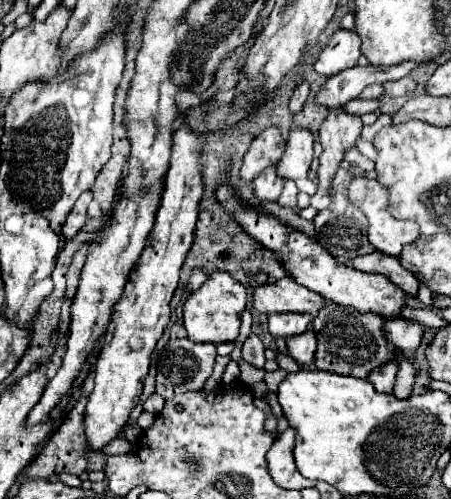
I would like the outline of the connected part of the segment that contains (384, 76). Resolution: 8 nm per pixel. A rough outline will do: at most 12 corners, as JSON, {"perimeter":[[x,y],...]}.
{"perimeter":[[418,65],[344,69],[316,101],[328,109],[356,99],[366,85],[402,79]]}

